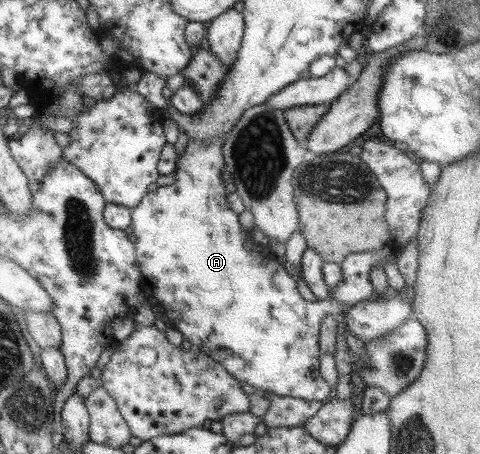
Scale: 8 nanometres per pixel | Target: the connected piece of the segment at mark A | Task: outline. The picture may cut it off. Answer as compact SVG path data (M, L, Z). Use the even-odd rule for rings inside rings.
M214 136L204 140L190 140L187 142L179 161L174 170L174 183L170 186L159 186L155 192L146 193L141 201L131 209L130 227L135 237L135 261L140 270L140 283L138 287L144 295L146 304L149 307L158 310L179 334L190 342L192 348L205 353L209 358L218 362L229 376L232 376L238 382L247 382L257 391L264 391L276 394L277 396L290 396L291 398L300 398L301 400L316 400L325 402L333 396L333 390L329 388L325 380L319 375L319 361L317 356L320 354L317 345L319 325L323 317L335 316L340 312L346 312L349 308L344 302L336 301L333 298L325 298L319 301L305 301L297 292L295 280L283 269L266 246L254 244L249 238L250 230L246 230L239 225L238 215L228 210L226 202L225 188L221 180L220 168L224 167L222 154L220 153L221 143L224 136Z

